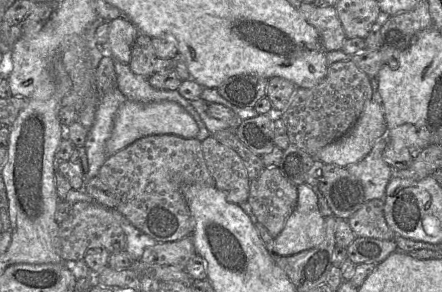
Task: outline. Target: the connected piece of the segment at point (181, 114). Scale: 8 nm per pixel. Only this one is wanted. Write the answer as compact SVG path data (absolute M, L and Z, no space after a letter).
M125 100L118 108L111 136L106 142L107 157L136 140L149 135L175 135L184 139L196 138L198 126L193 117L179 104L171 101L143 104Z

